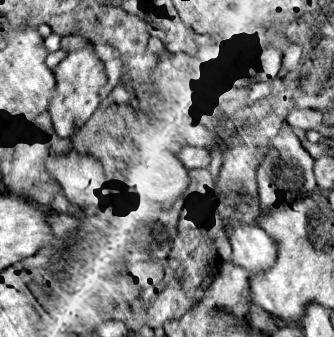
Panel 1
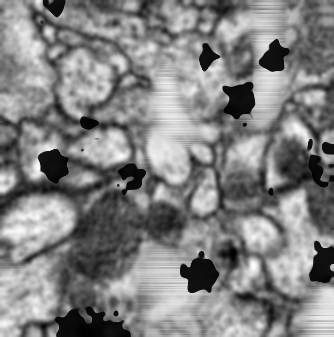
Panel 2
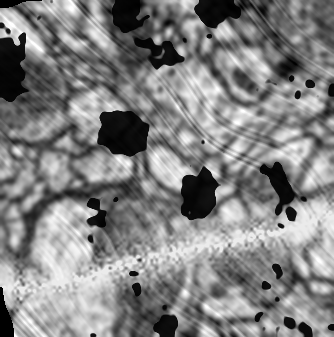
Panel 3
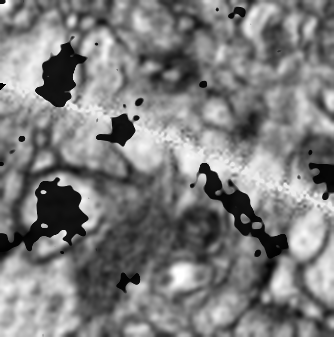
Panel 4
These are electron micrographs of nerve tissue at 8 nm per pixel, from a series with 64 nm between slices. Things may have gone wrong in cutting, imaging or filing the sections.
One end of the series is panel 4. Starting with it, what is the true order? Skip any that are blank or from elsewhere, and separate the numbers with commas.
4, 1, 2, 3

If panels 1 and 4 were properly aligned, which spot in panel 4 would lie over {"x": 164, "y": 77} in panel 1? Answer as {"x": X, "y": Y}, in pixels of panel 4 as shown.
{"x": 200, "y": 48}

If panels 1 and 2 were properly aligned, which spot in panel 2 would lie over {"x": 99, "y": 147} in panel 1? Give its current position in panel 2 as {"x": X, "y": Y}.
{"x": 123, "y": 116}

